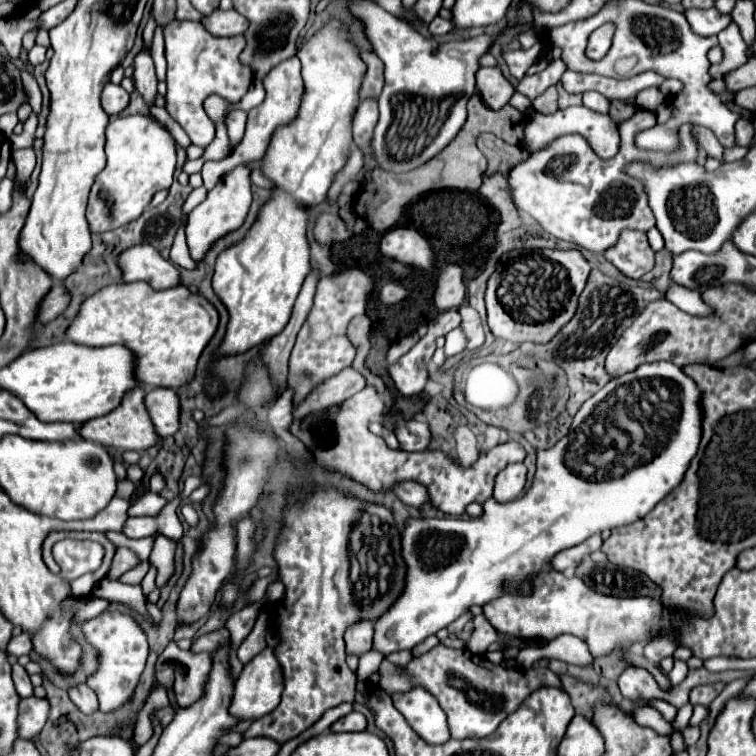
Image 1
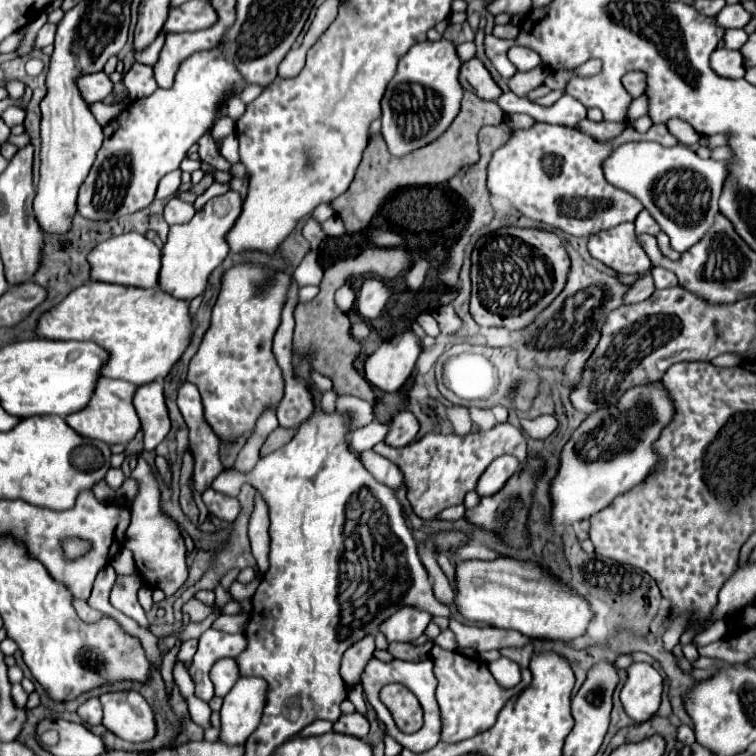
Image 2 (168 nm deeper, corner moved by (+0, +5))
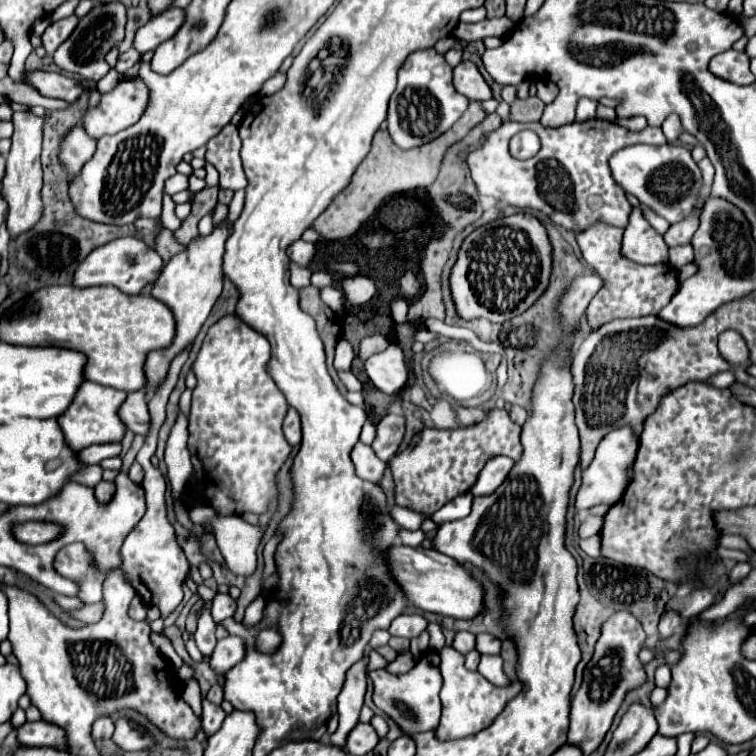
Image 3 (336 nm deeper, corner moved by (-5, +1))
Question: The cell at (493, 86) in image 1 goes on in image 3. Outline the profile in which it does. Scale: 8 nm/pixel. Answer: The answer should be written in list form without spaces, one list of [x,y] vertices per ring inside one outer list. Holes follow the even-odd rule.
[[[464,60],[454,68],[454,88],[464,96],[468,96],[468,100],[482,102],[492,98],[492,88],[478,72],[478,66],[470,60]]]

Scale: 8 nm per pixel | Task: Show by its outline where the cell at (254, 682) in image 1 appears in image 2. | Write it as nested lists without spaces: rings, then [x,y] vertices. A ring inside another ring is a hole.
[[[239,678],[223,698],[219,742],[243,745],[247,736],[259,726],[267,684],[261,678]]]

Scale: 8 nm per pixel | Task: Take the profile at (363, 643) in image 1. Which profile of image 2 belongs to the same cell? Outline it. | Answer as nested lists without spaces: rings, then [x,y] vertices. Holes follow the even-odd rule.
[[[371,634],[371,636],[365,636],[363,640],[359,640],[357,644],[353,644],[343,654],[341,674],[343,674],[343,680],[347,684],[347,692],[351,692],[351,688],[361,682],[363,668],[367,666],[367,660],[371,660],[373,650],[375,650],[375,640],[373,640],[373,634]]]

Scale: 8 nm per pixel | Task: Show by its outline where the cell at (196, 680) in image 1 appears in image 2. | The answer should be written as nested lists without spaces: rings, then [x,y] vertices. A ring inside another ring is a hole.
[[[209,628],[203,632],[203,646],[199,646],[189,672],[195,680],[195,696],[209,702],[213,698],[213,684],[209,680],[211,666],[221,658],[235,658],[247,646],[243,634],[227,634]]]

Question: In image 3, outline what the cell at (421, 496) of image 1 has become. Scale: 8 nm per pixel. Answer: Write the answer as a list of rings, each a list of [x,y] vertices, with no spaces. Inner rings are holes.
[[[358,442],[356,448],[352,450],[352,462],[356,466],[356,474],[368,482],[380,482],[388,466],[384,460],[376,456],[376,452],[370,446],[362,442]]]

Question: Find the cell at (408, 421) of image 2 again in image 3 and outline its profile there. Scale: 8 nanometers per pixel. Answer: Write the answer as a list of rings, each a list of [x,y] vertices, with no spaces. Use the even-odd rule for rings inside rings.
[[[386,414],[376,428],[378,428],[378,436],[376,436],[372,448],[382,460],[388,462],[398,452],[402,440],[404,440],[406,418],[402,414]]]

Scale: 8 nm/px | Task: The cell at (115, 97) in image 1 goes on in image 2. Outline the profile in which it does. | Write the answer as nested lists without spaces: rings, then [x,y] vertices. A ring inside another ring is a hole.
[[[105,72],[81,76],[77,80],[77,88],[79,88],[83,100],[87,100],[89,104],[91,102],[101,102],[113,92],[113,84],[111,84],[111,80],[109,80],[109,76]]]

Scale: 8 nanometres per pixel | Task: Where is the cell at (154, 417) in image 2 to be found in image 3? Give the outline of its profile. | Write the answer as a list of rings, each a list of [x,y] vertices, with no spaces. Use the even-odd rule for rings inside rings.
[[[144,390],[130,392],[126,402],[120,408],[120,418],[130,426],[132,432],[146,436],[150,432],[150,412],[148,412],[148,394]]]

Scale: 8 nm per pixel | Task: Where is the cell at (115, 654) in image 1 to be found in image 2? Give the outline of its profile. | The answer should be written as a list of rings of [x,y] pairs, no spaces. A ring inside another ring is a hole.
[[[113,692],[101,696],[105,712],[103,726],[127,742],[147,742],[155,736],[157,724],[151,706],[137,692]]]

